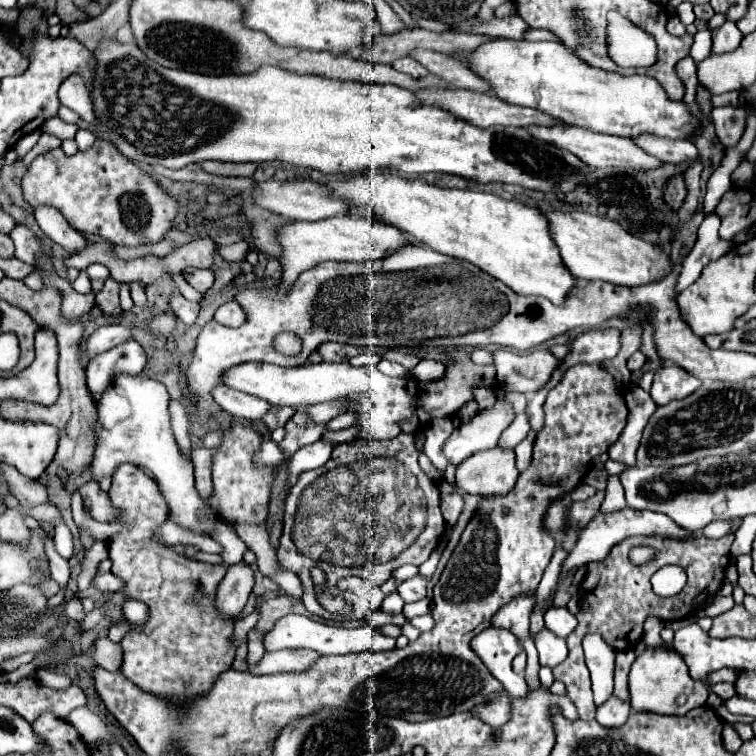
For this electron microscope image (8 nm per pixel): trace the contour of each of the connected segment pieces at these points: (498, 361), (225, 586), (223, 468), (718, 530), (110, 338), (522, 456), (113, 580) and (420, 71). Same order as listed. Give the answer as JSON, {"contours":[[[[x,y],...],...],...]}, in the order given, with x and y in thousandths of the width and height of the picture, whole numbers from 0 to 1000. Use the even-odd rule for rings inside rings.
{"contours":[[[[657,463],[652,466],[652,479],[663,516],[689,519],[694,524],[705,524],[739,484],[739,476],[726,463],[705,463],[697,468]]],[[[316,743],[303,749],[295,770],[290,772],[287,780],[287,807],[292,810],[292,815],[300,817],[313,817],[313,812],[321,807],[321,802],[327,799],[327,791],[335,780],[337,765],[335,765],[335,751],[327,743]]],[[[311,561],[306,569],[298,571],[295,587],[287,593],[287,601],[282,606],[282,643],[284,651],[276,659],[276,667],[290,675],[290,683],[306,693],[311,690],[335,690],[335,693],[351,693],[353,685],[353,669],[358,656],[358,638],[364,632],[366,619],[337,619],[335,601],[340,598],[345,587],[345,574],[335,569],[332,563]]],[[[940,690],[940,693],[930,701],[930,706],[938,709],[938,712],[951,712],[951,709],[964,706],[964,704],[967,704],[964,698],[967,698],[964,690]]],[[[144,429],[144,431],[134,431],[128,434],[118,447],[115,447],[115,471],[123,474],[134,466],[147,463],[149,458],[160,455],[163,450],[173,447],[173,437],[160,431],[160,429]]],[[[700,571],[700,577],[681,593],[681,608],[684,608],[684,619],[687,622],[700,619],[700,606],[702,606],[705,585],[708,585],[708,571]]],[[[131,751],[126,754],[126,762],[123,762],[123,770],[120,770],[131,783],[142,786],[142,783],[160,783],[163,772],[155,762],[149,762],[147,757],[131,757]]],[[[530,77],[530,79],[522,79],[522,82],[520,82],[520,90],[528,93],[528,95],[541,98],[541,101],[546,101],[546,103],[560,103],[560,101],[567,98],[567,95],[565,95],[552,79],[546,79],[546,77]]]]}

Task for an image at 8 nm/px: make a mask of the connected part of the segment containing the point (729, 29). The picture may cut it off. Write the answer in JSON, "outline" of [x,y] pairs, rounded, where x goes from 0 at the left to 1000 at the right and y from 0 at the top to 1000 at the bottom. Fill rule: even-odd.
{"outline":[[[959,29],[951,40],[943,42],[943,69],[967,69],[983,53],[983,45],[972,34],[972,29]]]}

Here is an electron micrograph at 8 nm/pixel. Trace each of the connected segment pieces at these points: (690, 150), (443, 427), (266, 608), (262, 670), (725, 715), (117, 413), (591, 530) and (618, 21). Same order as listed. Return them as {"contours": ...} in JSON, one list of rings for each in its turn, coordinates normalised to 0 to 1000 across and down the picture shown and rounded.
{"contours":[[[[851,177],[840,183],[840,190],[857,204],[866,204],[869,209],[877,209],[877,212],[888,212],[890,217],[903,217],[903,214],[914,217],[925,212],[925,198],[914,185],[885,185],[885,183]]],[[[581,553],[562,563],[560,598],[583,627],[589,627],[589,619],[591,619],[591,608],[586,606],[583,593],[589,587],[589,579],[594,579],[594,574],[602,569],[602,563],[604,563],[604,553]]],[[[372,788],[372,791],[356,791],[343,802],[343,823],[340,831],[345,836],[356,836],[361,831],[361,825],[380,815],[380,812],[401,812],[401,815],[411,815],[406,810],[406,804],[401,802],[398,794],[393,791],[382,791],[382,788]]],[[[366,860],[366,862],[351,862],[348,870],[345,870],[345,878],[329,881],[327,889],[335,889],[335,892],[401,889],[419,870],[422,870],[419,862],[414,862],[414,860]]],[[[951,934],[951,937],[948,937],[948,944],[951,944],[951,950],[954,950],[956,955],[962,955],[962,958],[964,958],[964,955],[988,955],[988,958],[996,955],[996,950],[991,950],[991,947],[970,947],[970,944],[964,944],[959,934]]],[[[189,495],[157,497],[128,534],[131,556],[128,556],[128,593],[120,614],[123,635],[131,638],[136,630],[149,630],[152,619],[163,611],[192,616],[194,622],[202,624],[210,648],[221,661],[224,685],[245,701],[279,709],[282,685],[263,683],[263,675],[271,669],[271,664],[263,659],[258,648],[255,614],[237,598],[237,590],[231,585],[221,537],[224,519],[213,505],[192,500]]],[[[824,672],[824,675],[816,675],[816,677],[790,677],[787,685],[779,690],[779,696],[769,704],[766,714],[763,714],[763,722],[753,730],[750,741],[747,741],[747,751],[745,751],[745,759],[742,759],[742,767],[750,762],[753,751],[761,749],[774,749],[784,741],[795,741],[806,733],[808,722],[821,717],[824,712],[832,712],[832,709],[864,709],[864,706],[877,706],[877,709],[890,709],[890,712],[911,712],[914,704],[898,698],[888,685],[882,685],[880,680],[869,680],[869,677],[858,677],[858,675],[837,675],[837,672]]],[[[806,19],[803,71],[821,90],[861,87],[869,79],[869,58],[861,45],[837,34],[821,19]]]]}

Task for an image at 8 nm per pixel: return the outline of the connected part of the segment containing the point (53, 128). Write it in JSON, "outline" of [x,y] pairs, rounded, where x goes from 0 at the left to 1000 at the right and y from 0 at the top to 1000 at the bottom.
{"outline":[[[67,156],[62,159],[57,167],[54,167],[54,175],[62,175],[62,177],[70,177],[81,185],[89,185],[89,183],[99,183],[99,175],[102,175],[102,164],[89,164],[83,161],[81,156]]]}

